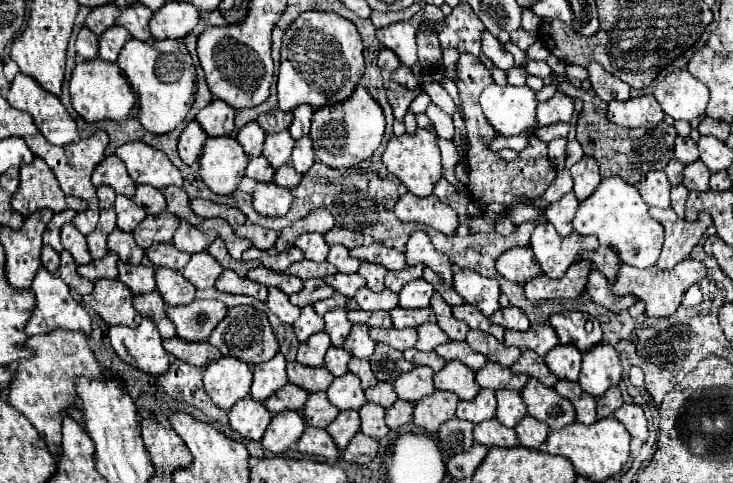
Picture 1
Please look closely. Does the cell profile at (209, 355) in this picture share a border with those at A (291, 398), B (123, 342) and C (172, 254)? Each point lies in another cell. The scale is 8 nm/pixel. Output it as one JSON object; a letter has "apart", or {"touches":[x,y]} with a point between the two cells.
{"A":"apart","B":{"touches":[164,348]},"C":"apart"}

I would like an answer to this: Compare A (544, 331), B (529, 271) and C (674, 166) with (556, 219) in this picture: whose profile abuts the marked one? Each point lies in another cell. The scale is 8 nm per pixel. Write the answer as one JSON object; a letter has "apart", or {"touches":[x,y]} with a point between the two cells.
{"A":"apart","B":"apart","C":"apart"}

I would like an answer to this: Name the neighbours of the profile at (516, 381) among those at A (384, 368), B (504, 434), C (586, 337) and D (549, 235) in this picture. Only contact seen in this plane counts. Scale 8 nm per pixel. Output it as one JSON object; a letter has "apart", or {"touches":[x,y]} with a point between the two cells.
{"A":"apart","B":"apart","C":"apart","D":"apart"}

